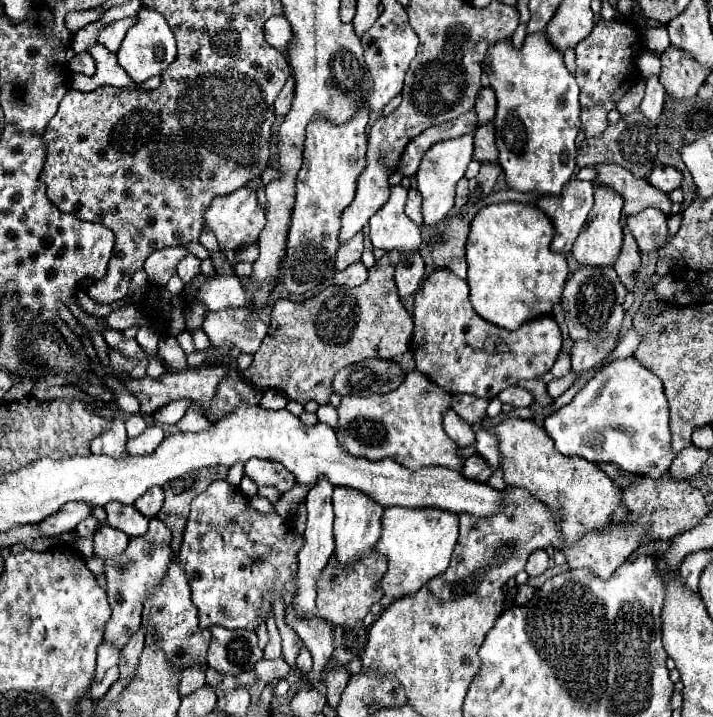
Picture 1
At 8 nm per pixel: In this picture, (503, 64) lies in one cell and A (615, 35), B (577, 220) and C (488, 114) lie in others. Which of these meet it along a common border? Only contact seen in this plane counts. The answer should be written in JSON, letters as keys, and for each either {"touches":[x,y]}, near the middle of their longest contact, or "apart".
{"A":{"touches":[579,99]},"B":{"touches":[557,193]},"C":{"touches":[496,102]}}

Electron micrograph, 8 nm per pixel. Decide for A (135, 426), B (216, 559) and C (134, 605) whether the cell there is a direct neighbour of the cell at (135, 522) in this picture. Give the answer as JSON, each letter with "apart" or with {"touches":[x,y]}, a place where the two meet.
{"A":"apart","B":"apart","C":{"touches":[143,533]}}

